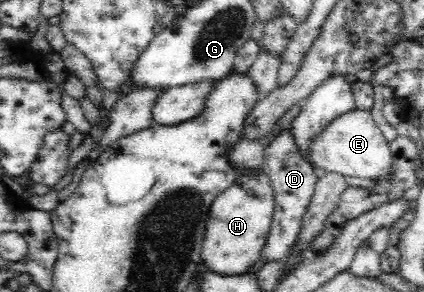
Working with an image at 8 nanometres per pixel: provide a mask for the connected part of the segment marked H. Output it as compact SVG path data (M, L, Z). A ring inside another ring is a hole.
M239 176L213 200L202 242L200 260L203 268L224 276L242 276L260 260L271 228L274 192L268 176Z

